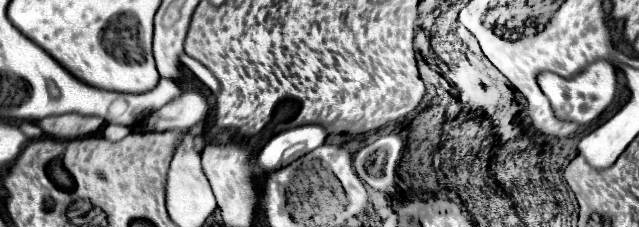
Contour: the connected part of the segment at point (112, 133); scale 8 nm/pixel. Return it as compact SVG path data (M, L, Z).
M104 126L104 130L102 130L102 136L106 138L106 140L110 140L110 142L116 142L116 140L120 140L120 138L124 138L126 136L126 130L124 130L124 126Z

